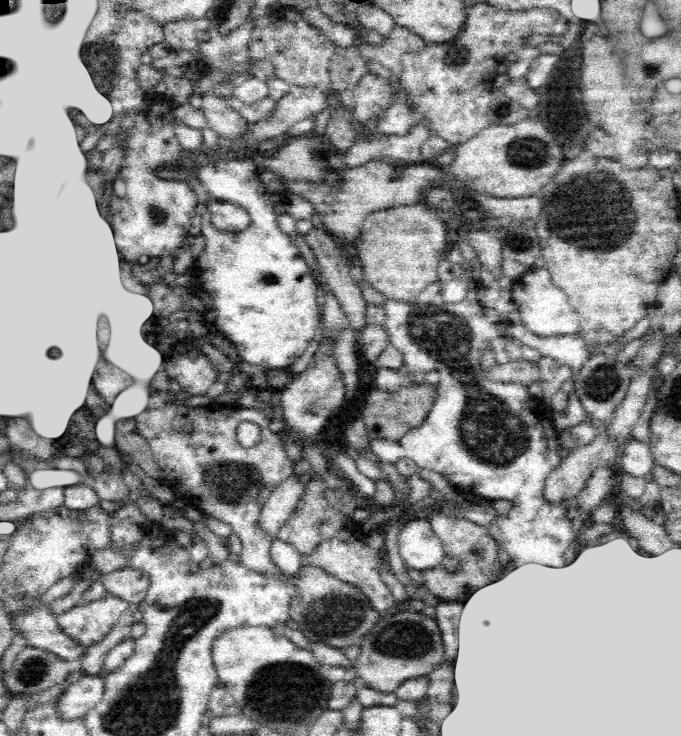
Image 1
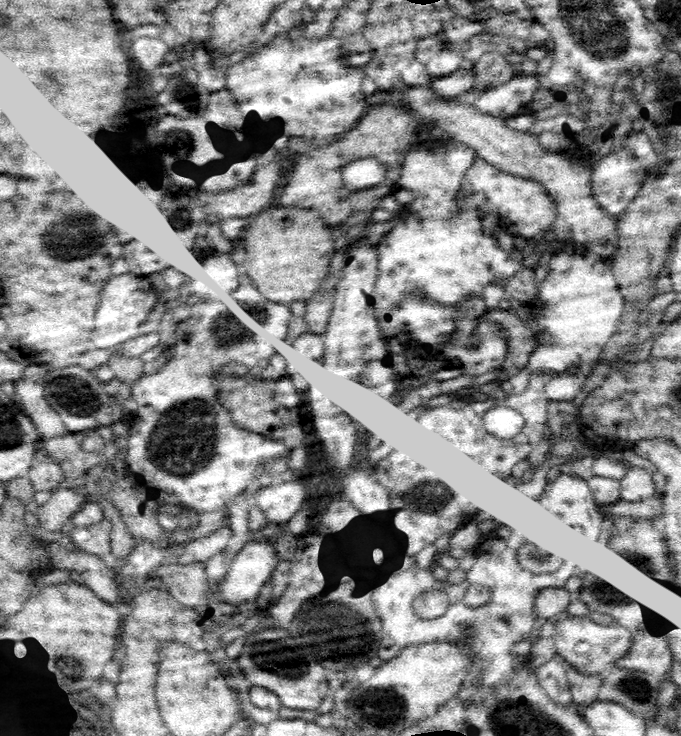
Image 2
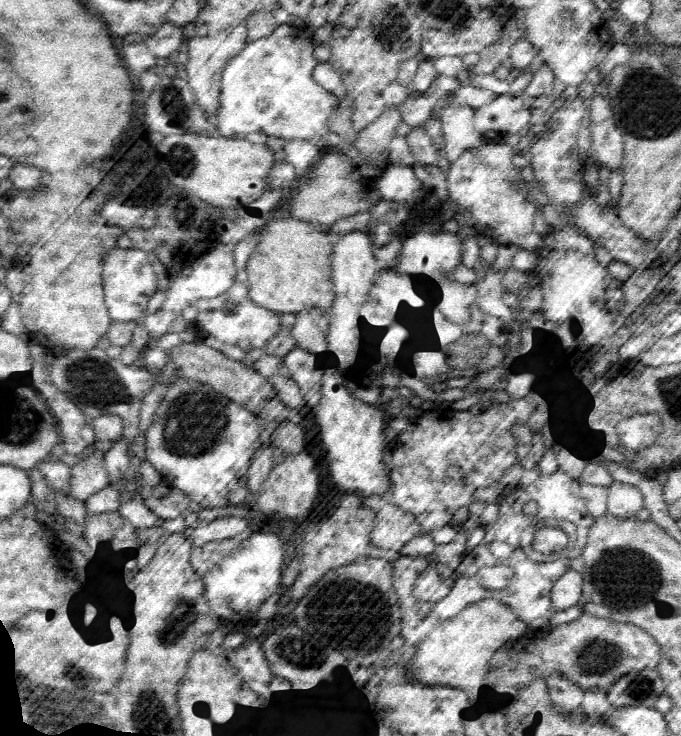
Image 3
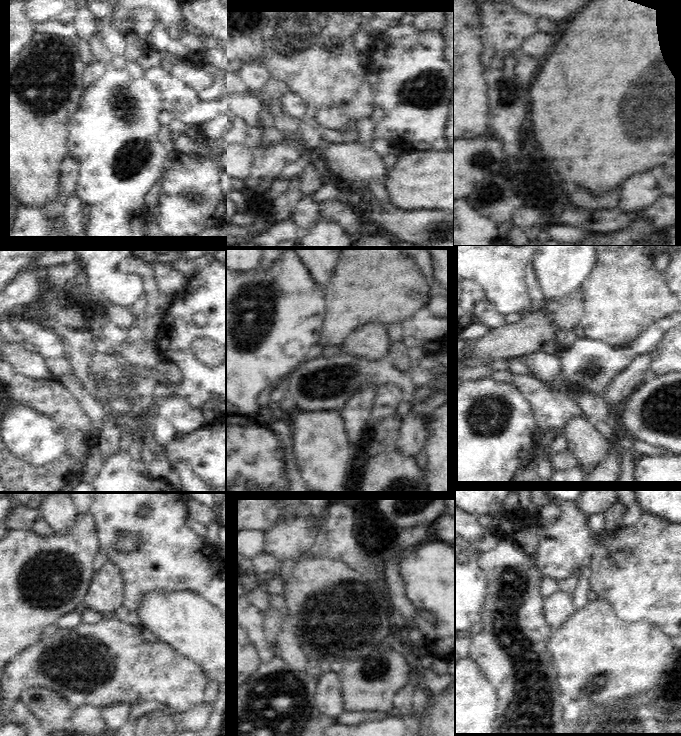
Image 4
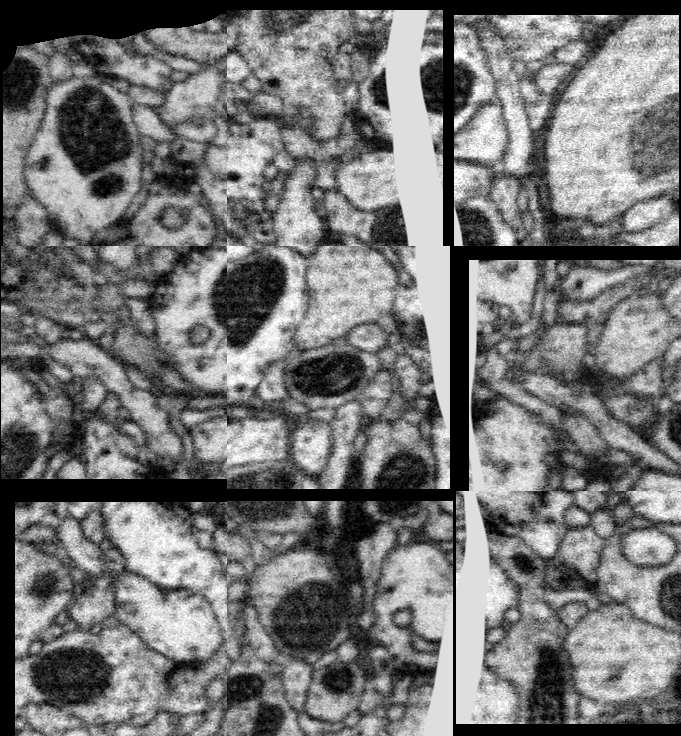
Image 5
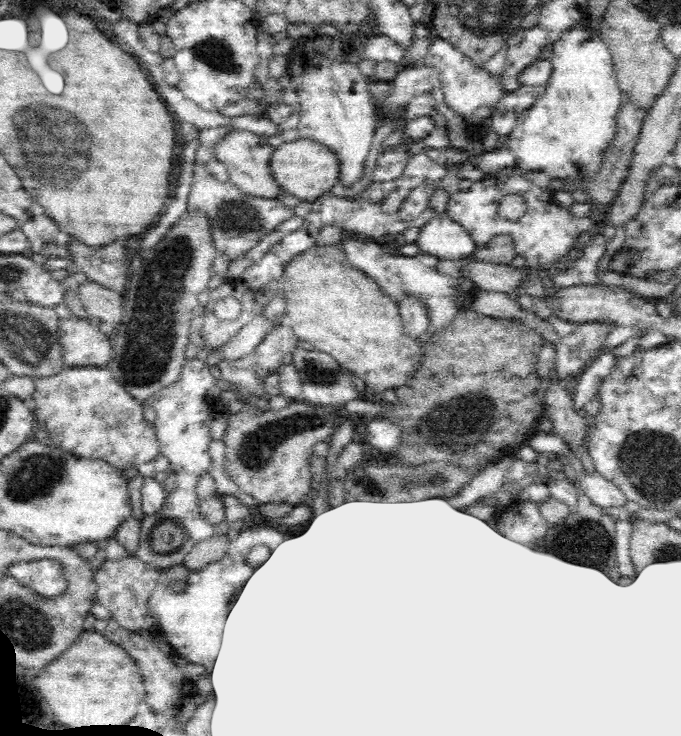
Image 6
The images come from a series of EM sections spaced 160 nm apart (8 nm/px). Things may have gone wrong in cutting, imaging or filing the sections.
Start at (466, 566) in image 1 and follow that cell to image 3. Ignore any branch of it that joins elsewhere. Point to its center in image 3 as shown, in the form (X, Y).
(227, 527)

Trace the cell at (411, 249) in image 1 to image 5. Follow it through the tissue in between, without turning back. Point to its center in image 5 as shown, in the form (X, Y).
(347, 283)

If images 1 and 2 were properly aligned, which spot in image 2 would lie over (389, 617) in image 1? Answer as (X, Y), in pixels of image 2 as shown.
(281, 629)

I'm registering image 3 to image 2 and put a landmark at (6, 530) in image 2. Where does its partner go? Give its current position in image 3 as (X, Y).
(10, 525)

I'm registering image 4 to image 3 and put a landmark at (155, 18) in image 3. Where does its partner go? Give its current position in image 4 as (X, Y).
(518, 17)

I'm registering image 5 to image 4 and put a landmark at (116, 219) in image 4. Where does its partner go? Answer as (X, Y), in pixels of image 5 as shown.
(93, 243)

